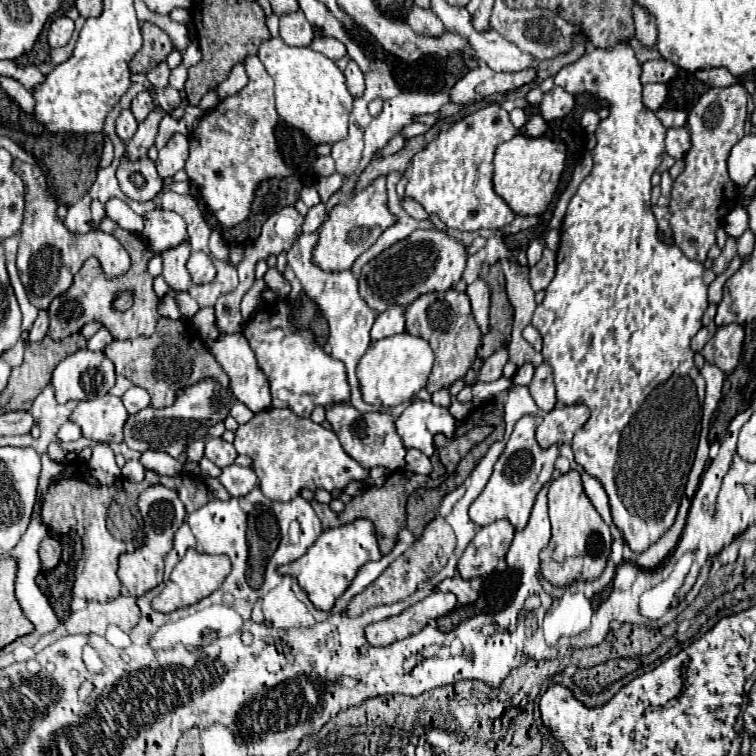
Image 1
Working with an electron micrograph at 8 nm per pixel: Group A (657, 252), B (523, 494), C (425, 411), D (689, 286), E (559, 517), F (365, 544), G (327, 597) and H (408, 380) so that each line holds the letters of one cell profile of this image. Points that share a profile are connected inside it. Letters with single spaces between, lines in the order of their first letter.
A D
B
C
E
F G
H

